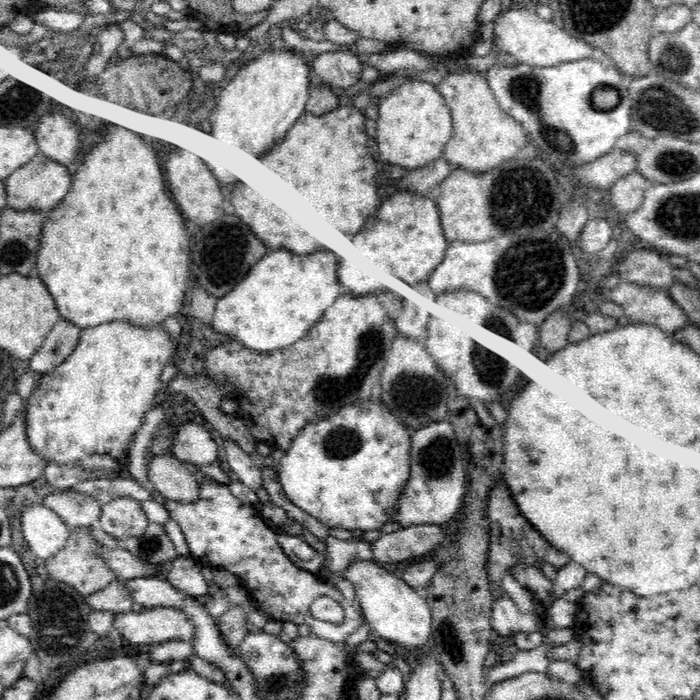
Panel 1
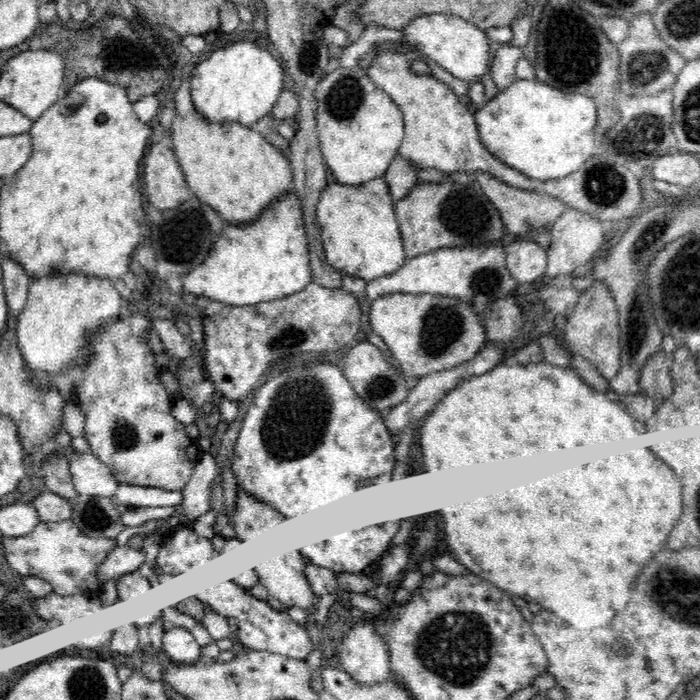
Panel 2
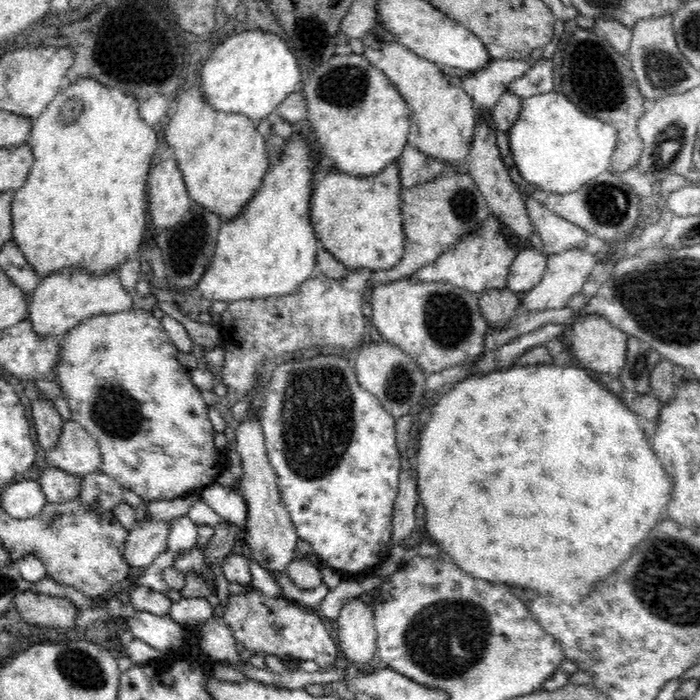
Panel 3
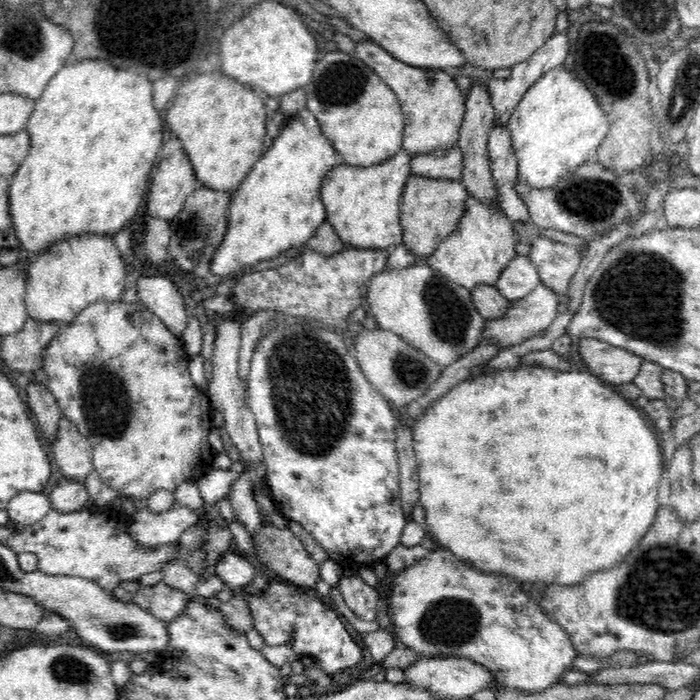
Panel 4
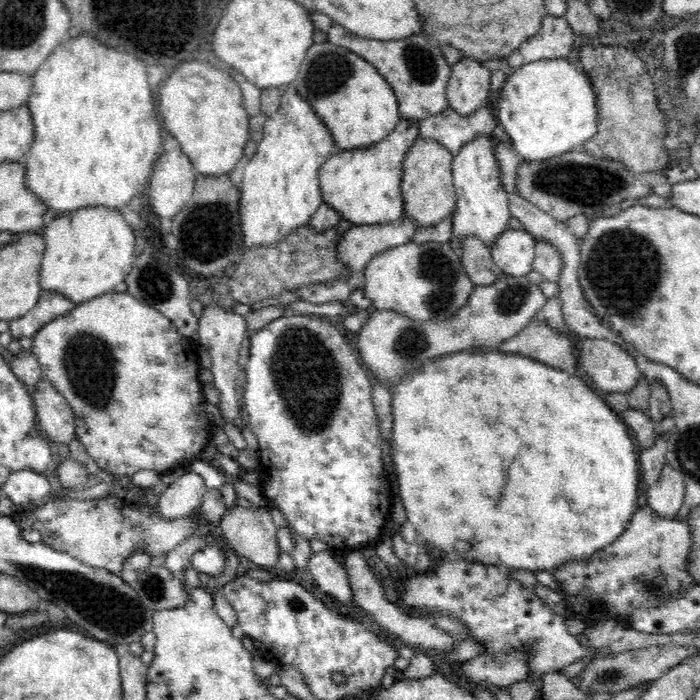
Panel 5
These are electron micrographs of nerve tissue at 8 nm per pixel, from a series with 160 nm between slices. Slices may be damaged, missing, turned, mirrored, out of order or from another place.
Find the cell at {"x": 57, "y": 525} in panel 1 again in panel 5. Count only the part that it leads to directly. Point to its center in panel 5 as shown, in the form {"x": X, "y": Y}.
{"x": 26, "y": 489}

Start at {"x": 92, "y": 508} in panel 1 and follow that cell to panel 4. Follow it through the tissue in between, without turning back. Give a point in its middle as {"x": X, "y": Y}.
{"x": 68, "y": 497}

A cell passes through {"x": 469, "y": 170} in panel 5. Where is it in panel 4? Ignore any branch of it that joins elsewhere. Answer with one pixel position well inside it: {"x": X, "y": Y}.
{"x": 483, "y": 244}

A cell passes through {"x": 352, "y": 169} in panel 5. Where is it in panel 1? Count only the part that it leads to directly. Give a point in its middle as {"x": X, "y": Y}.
{"x": 405, "y": 242}

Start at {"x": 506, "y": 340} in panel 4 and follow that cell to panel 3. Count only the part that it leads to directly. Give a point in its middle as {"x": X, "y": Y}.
{"x": 567, "y": 272}

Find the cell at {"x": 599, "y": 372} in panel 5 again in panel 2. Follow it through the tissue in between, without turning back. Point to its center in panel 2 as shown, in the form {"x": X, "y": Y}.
{"x": 593, "y": 326}

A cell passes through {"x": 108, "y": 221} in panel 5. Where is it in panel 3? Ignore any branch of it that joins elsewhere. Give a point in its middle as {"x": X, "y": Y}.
{"x": 63, "y": 301}

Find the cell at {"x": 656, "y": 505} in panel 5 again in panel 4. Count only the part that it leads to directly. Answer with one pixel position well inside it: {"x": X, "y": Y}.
{"x": 686, "y": 498}

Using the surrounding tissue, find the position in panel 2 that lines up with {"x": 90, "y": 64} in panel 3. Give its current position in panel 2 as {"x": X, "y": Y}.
{"x": 91, "y": 48}

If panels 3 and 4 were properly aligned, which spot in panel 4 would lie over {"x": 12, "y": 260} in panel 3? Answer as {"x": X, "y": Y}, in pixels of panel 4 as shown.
{"x": 3, "y": 260}

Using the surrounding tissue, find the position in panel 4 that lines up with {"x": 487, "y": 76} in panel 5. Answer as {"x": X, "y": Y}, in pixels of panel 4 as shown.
{"x": 495, "y": 84}

